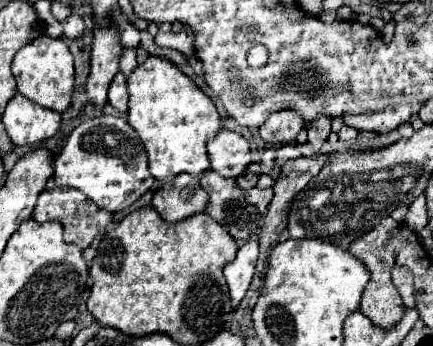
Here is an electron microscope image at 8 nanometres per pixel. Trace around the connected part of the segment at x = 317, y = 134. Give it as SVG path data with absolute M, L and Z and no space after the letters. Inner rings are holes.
M315 117L315 121L311 121L311 125L307 125L305 129L309 133L309 145L313 147L313 153L319 153L323 141L331 131L331 117Z

